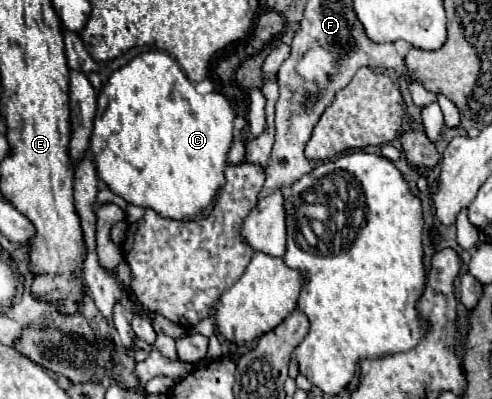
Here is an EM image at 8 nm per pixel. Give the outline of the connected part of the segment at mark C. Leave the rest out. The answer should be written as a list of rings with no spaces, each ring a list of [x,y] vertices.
[[[165,52],[139,54],[131,64],[113,72],[99,94],[91,136],[91,150],[97,156],[97,172],[109,188],[129,204],[153,208],[157,214],[181,222],[195,220],[211,208],[219,188],[223,186],[227,152],[235,138],[233,120],[233,104],[219,92],[199,94],[173,56]]]

